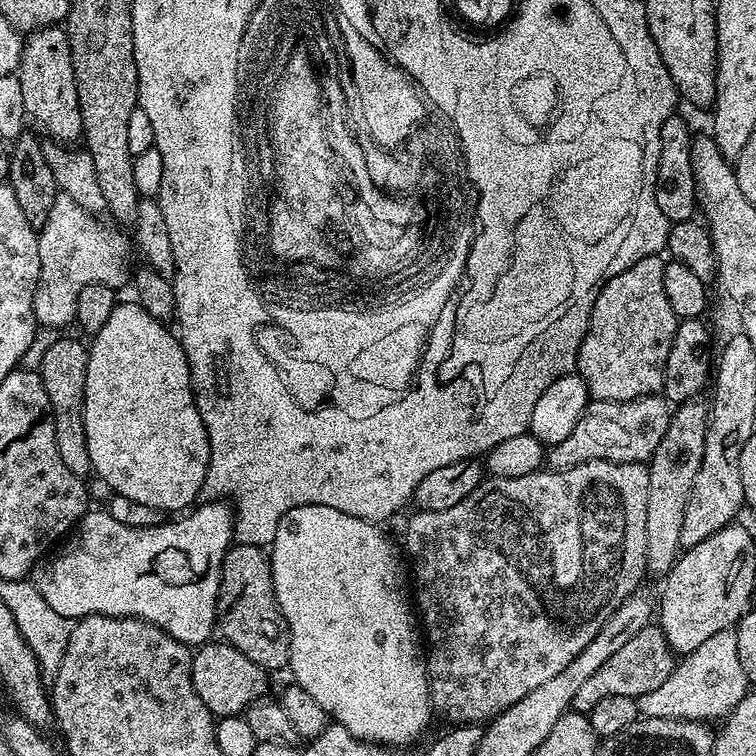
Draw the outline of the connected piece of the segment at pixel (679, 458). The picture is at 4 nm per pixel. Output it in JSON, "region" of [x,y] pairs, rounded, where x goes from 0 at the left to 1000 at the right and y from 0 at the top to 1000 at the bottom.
{"region":[[[926,526],[910,529],[906,534],[898,536],[889,546],[886,563],[881,563],[881,574],[876,574],[876,585],[870,585],[870,595],[865,595],[861,608],[856,610],[860,648],[854,648],[854,743],[858,758],[884,758],[894,747],[902,729],[897,710],[902,706],[902,685],[907,681],[907,663],[913,659],[913,643],[918,643],[918,632],[923,632],[923,622],[929,616],[938,544],[938,536]]]}

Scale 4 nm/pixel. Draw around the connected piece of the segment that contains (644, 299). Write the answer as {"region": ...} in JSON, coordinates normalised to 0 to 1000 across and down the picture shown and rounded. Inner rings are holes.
{"region":[[[877,337],[856,339],[833,349],[828,357],[823,357],[823,362],[812,362],[812,368],[802,370],[795,378],[762,475],[762,492],[770,505],[775,505],[783,529],[828,532],[851,524],[866,524],[877,515],[881,474],[894,446],[897,427],[892,410],[886,410],[886,399],[881,394],[881,382],[876,373],[880,348]]]}

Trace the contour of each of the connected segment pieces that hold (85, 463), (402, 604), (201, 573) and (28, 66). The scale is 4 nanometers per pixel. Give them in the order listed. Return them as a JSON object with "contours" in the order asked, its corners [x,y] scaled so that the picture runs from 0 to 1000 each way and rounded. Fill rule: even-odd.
{"contours":[[[[81,443],[66,463],[57,470],[52,488],[56,511],[66,526],[71,574],[77,585],[77,602],[93,620],[93,627],[111,632],[122,624],[119,601],[114,590],[114,563],[111,562],[111,522],[114,521],[114,484],[116,483],[118,456],[95,444]]],[[[394,669],[389,675],[384,675],[370,689],[365,697],[362,706],[362,717],[357,722],[357,739],[360,742],[360,763],[362,765],[362,786],[365,795],[370,803],[370,811],[376,815],[376,821],[381,824],[381,837],[384,837],[384,870],[381,872],[381,884],[386,889],[385,898],[394,907],[399,907],[399,913],[405,913],[405,918],[410,918],[415,923],[415,929],[421,929],[421,934],[426,934],[426,939],[431,939],[431,944],[443,956],[452,959],[458,966],[463,966],[463,971],[468,971],[468,976],[481,979],[485,984],[505,984],[511,989],[522,989],[533,992],[538,984],[545,984],[561,967],[566,963],[566,951],[574,947],[571,929],[566,923],[566,876],[563,872],[563,857],[558,851],[558,836],[553,829],[553,815],[548,808],[548,794],[542,787],[542,772],[534,769],[534,751],[529,747],[529,741],[524,737],[524,725],[501,704],[499,694],[491,688],[480,688],[479,685],[468,685],[463,680],[452,680],[452,675],[440,675],[437,669]]],[[[270,664],[243,681],[233,685],[239,688],[229,693],[218,690],[197,698],[179,698],[161,696],[161,690],[142,675],[118,675],[89,716],[90,726],[69,747],[63,743],[49,746],[40,758],[40,771],[56,791],[61,791],[66,807],[89,820],[99,823],[110,815],[175,815],[209,828],[242,852],[263,854],[276,851],[286,831],[291,750],[310,718],[310,677],[300,665]]],[[[79,34],[50,37],[36,44],[24,91],[32,147],[65,175],[70,187],[95,193],[110,181],[103,114],[93,71],[93,50]],[[101,185],[101,187],[99,187]]]]}

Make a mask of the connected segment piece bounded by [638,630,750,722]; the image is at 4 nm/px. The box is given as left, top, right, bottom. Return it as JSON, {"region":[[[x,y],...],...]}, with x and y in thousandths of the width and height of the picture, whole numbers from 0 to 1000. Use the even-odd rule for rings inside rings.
{"region":[[[964,833],[944,839],[944,844],[934,844],[923,860],[909,864],[896,877],[894,885],[865,913],[849,918],[844,923],[847,947],[869,947],[888,952],[929,952],[943,955],[962,948],[968,938],[988,921],[992,906],[981,886],[981,876],[976,876],[976,849],[972,835]]]}

